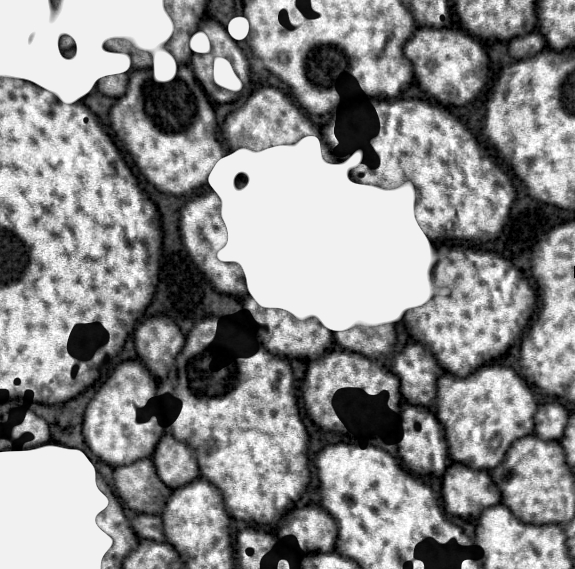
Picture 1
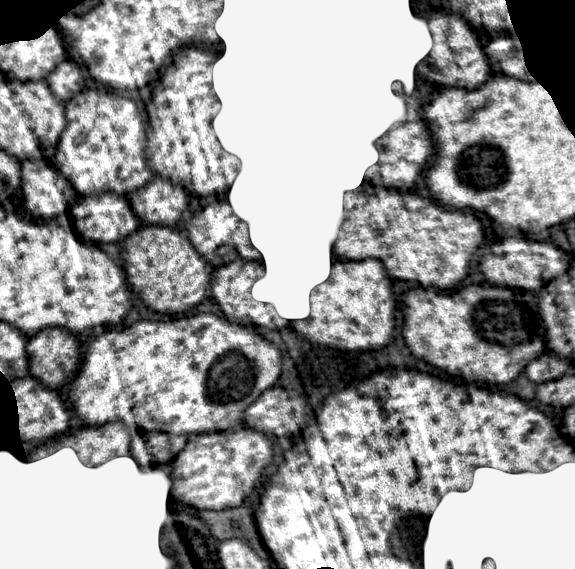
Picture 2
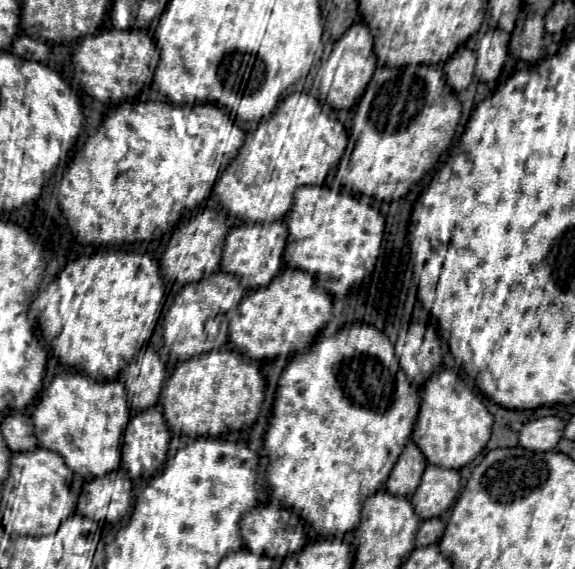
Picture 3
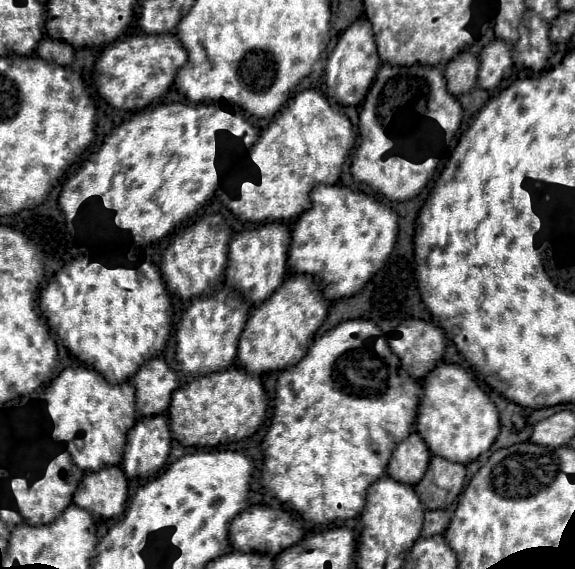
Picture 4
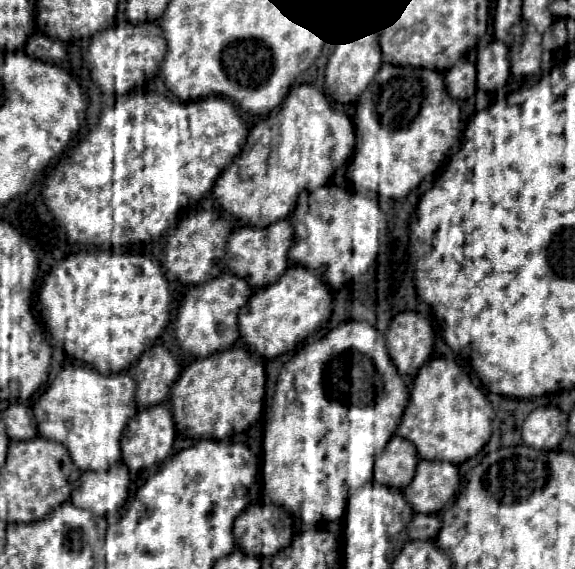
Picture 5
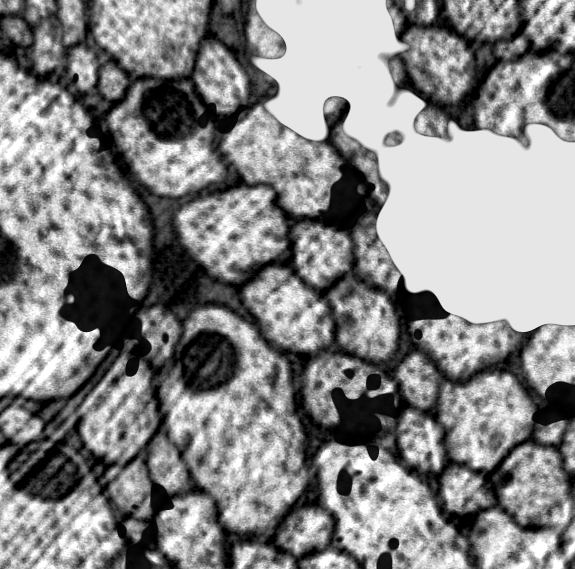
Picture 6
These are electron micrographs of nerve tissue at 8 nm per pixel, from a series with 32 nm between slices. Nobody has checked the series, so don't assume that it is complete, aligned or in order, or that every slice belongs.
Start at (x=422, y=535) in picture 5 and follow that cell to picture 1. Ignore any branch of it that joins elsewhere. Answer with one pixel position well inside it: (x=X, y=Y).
(x=148, y=527)

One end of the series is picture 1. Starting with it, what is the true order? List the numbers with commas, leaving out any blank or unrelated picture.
1, 4, 6, 2, 3, 5

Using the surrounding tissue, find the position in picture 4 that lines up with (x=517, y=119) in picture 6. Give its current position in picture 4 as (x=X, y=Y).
(x=47, y=121)

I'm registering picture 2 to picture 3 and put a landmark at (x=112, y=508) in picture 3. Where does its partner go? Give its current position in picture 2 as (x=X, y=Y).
(x=37, y=198)

